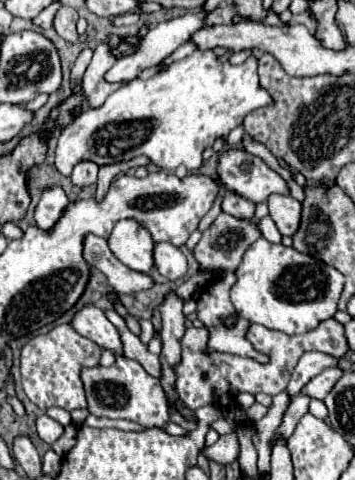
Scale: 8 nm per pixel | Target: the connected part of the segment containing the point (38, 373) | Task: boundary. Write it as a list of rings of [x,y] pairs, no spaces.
[[[56,325],[44,335],[32,337],[22,347],[20,357],[20,373],[22,373],[22,389],[26,397],[40,409],[46,411],[50,407],[62,407],[66,411],[86,407],[84,383],[80,379],[82,367],[96,367],[100,363],[102,347],[92,339],[78,335],[70,325]]]

